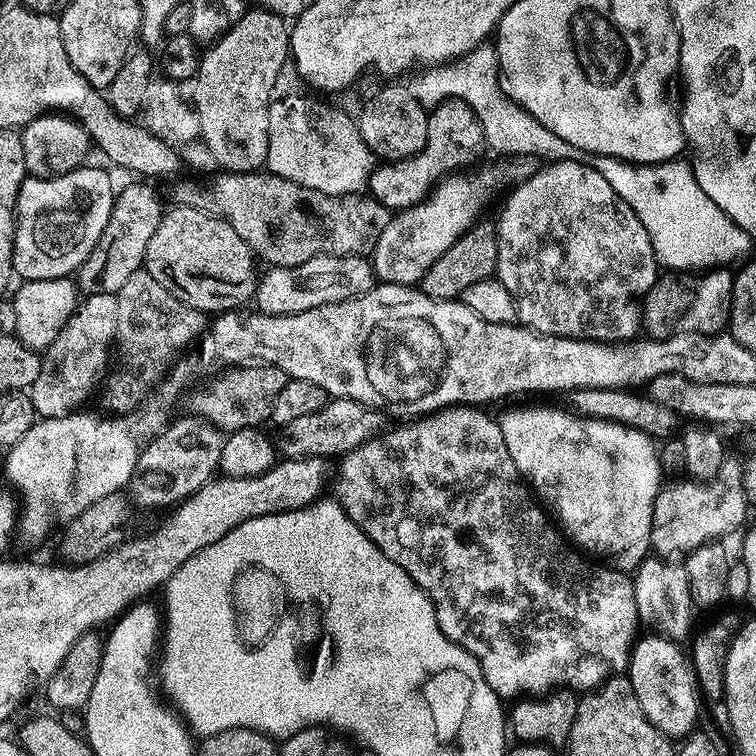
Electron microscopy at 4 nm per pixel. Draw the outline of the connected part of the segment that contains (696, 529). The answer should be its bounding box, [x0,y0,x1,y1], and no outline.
[651,471,750,558]

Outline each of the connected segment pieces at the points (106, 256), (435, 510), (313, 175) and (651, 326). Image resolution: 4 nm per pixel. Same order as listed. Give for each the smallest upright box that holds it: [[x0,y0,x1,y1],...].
[[74,183,162,296],[334,406,640,698],[267,96,373,196],[642,267,733,340]]

